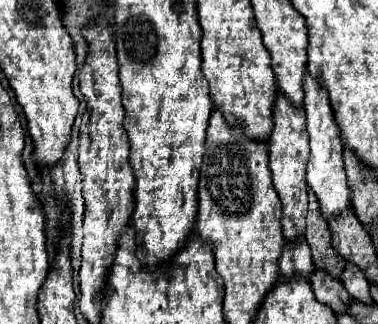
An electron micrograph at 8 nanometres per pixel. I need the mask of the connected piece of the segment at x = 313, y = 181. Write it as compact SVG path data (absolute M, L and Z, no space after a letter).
M306 71L304 75L304 111L306 111L306 129L310 135L310 159L308 159L308 185L316 193L322 215L324 219L332 219L338 213L350 209L350 189L344 173L344 163L342 163L342 137L340 137L340 127L334 119L330 101L328 101L328 91L324 85L320 85L316 79L310 77Z

